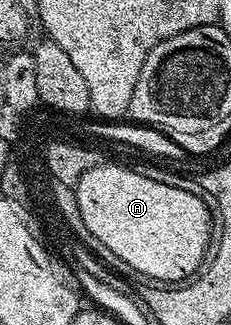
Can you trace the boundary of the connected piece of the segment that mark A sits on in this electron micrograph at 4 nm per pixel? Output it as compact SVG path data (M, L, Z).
M106 164L91 168L91 172L84 174L77 182L75 191L82 227L85 230L89 229L90 236L95 241L102 242L101 246L109 254L127 260L131 268L139 268L139 272L155 279L158 284L184 283L202 269L211 246L211 238L209 242L211 210L203 204L203 200L199 200L199 196L191 196L191 192L183 192L183 188L171 188L169 184L159 184L159 180L149 180L147 176L125 164Z

